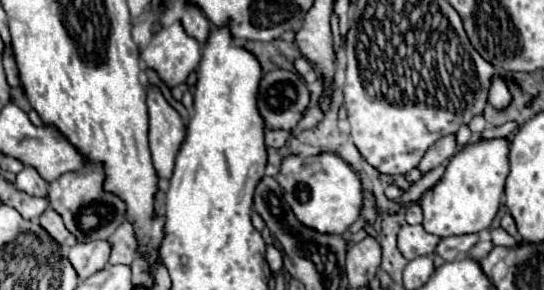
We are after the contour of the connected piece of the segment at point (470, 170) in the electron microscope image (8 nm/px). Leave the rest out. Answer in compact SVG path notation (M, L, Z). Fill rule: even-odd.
M480 138L476 142L460 146L458 152L448 158L444 176L420 200L420 208L424 212L424 230L446 238L490 228L504 194L506 176L510 172L508 150L510 148L506 138Z

